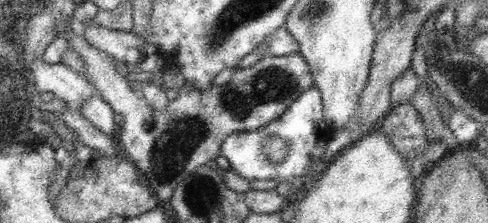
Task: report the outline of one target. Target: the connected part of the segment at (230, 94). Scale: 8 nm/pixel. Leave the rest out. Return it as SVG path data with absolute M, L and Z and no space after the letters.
M69 26L65 28L67 35L68 47L76 51L85 63L87 72L86 77L97 88L98 95L108 103L114 113L119 117L120 129L118 131L118 143L121 152L127 159L133 162L141 172L145 173L145 177L149 179L149 183L155 188L157 197L164 201L169 201L173 190L183 181L189 174L197 170L197 167L205 165L211 159L215 160L220 156L221 146L225 138L229 134L240 131L255 131L266 123L277 119L297 98L302 91L309 89L314 85L310 68L307 61L299 51L289 53L287 55L279 55L275 57L269 53L265 53L255 65L246 69L235 69L235 74L228 83L215 86L211 83L205 91L195 89L193 85L185 83L179 89L177 97L169 102L164 110L151 108L144 98L142 88L134 91L129 86L128 79L121 77L117 73L114 59L105 53L99 47L93 47L84 36L77 36L72 32Z

